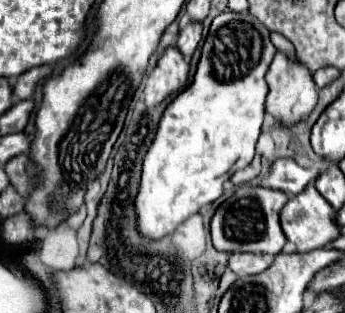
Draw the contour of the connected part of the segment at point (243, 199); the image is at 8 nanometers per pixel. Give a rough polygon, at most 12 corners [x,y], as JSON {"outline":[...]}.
{"outline":[[240,186],[212,218],[224,252],[278,254],[286,192]]}

